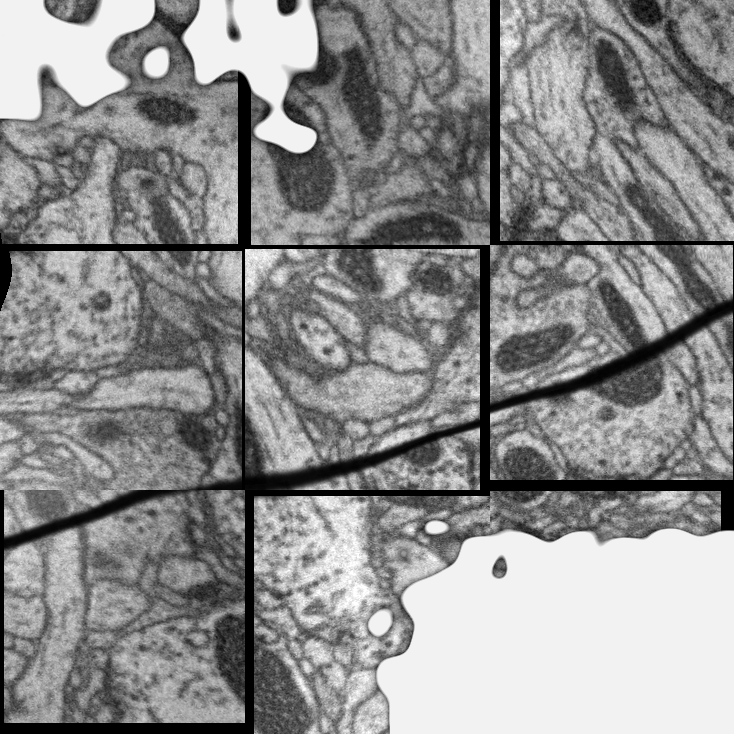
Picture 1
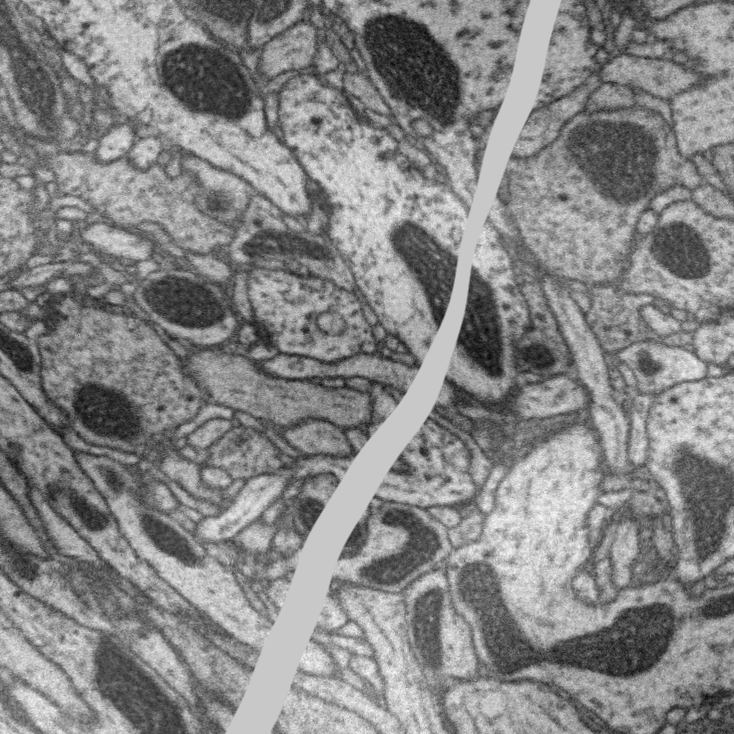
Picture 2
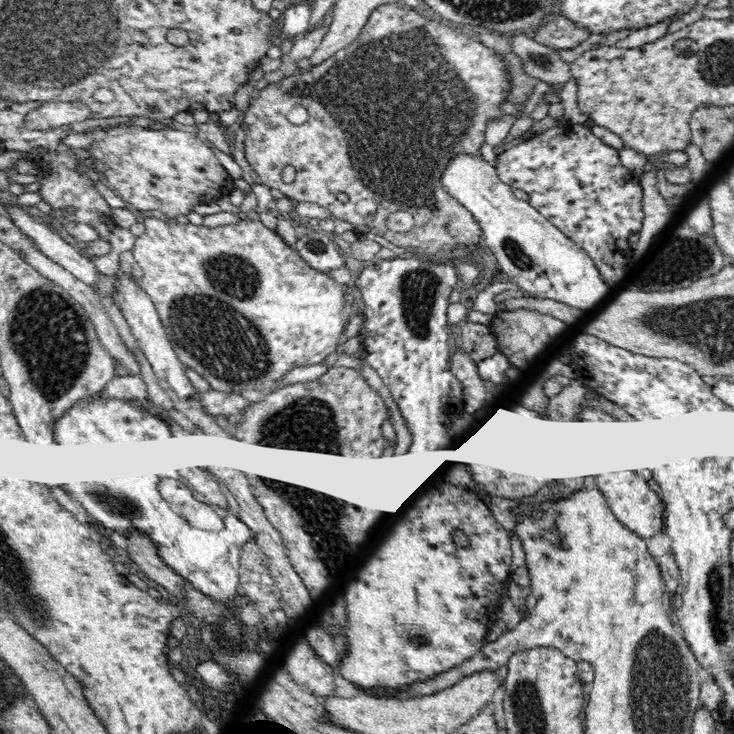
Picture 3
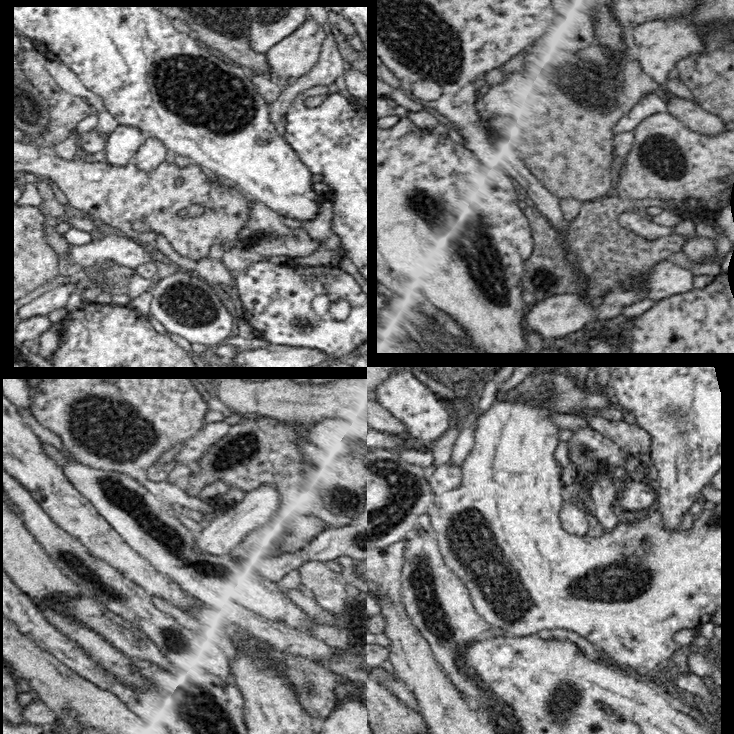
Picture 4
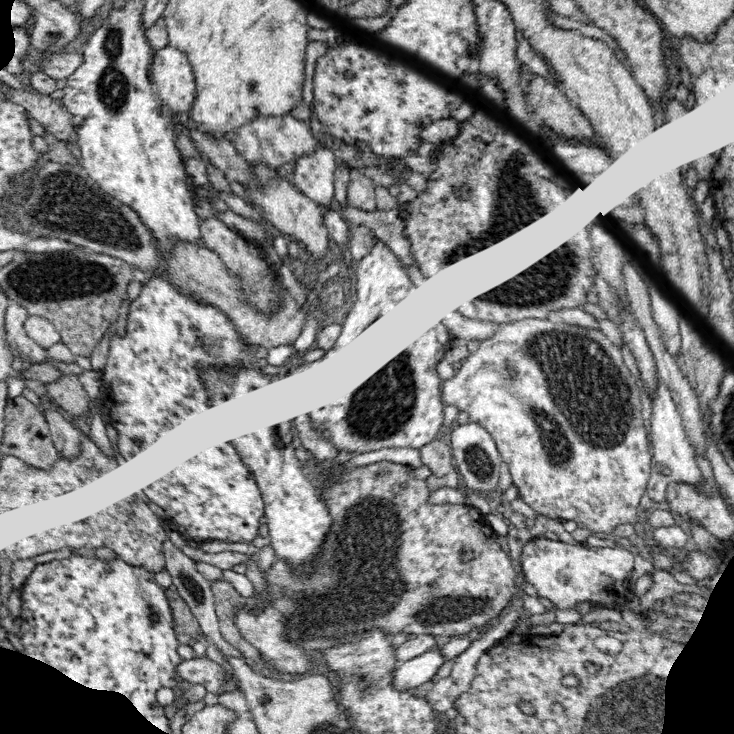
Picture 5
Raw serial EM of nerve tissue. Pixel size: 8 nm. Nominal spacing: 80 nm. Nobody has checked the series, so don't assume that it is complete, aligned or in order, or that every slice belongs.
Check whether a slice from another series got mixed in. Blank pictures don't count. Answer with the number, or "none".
none

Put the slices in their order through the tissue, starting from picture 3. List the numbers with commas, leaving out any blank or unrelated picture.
3, 5, 1, 4, 2

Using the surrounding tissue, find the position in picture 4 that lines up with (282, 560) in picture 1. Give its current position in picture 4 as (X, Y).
(428, 163)

